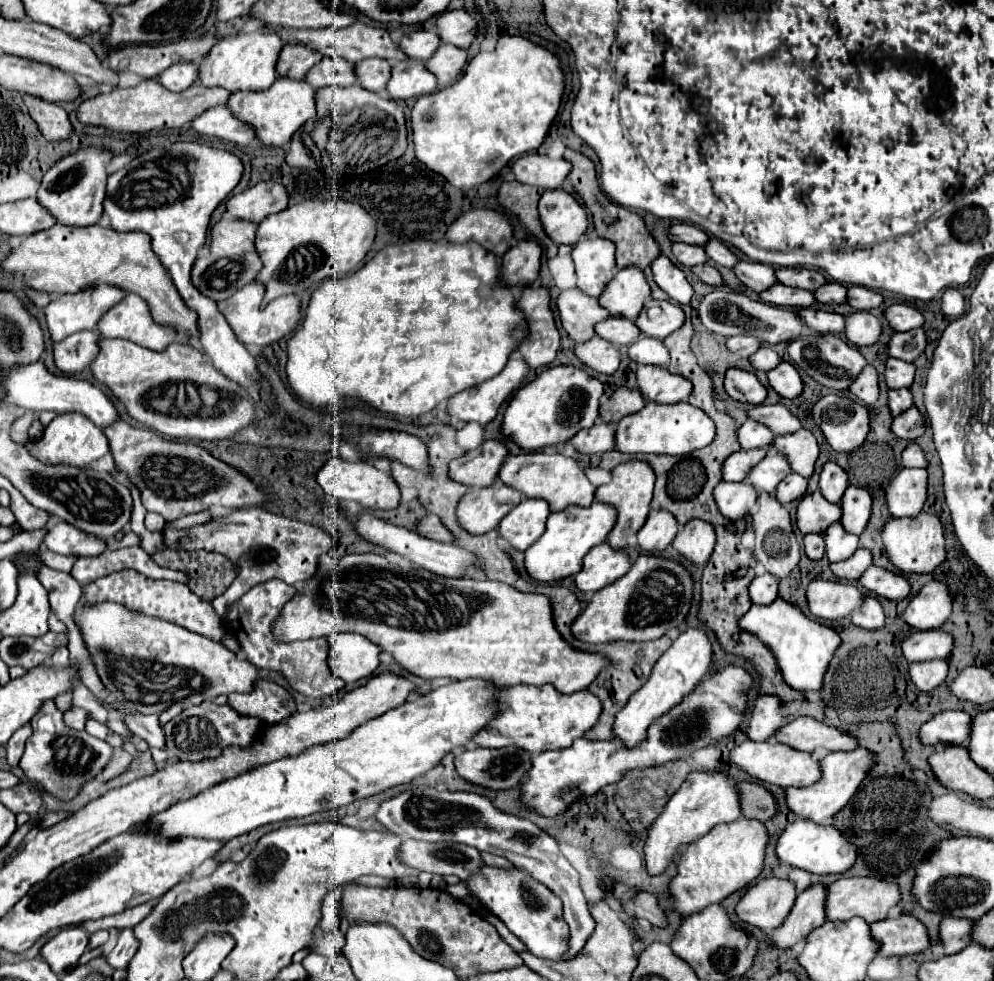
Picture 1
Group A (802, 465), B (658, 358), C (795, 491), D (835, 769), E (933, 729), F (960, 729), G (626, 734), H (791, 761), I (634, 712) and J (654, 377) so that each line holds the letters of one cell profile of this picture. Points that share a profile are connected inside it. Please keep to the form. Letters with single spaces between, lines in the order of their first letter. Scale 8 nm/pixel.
A
B
C
D
E F
G I
H
J

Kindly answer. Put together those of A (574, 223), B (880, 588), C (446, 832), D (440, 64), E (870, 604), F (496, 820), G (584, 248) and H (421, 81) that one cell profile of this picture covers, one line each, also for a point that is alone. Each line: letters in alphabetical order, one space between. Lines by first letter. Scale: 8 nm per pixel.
A
B
C F
D
E
G
H

